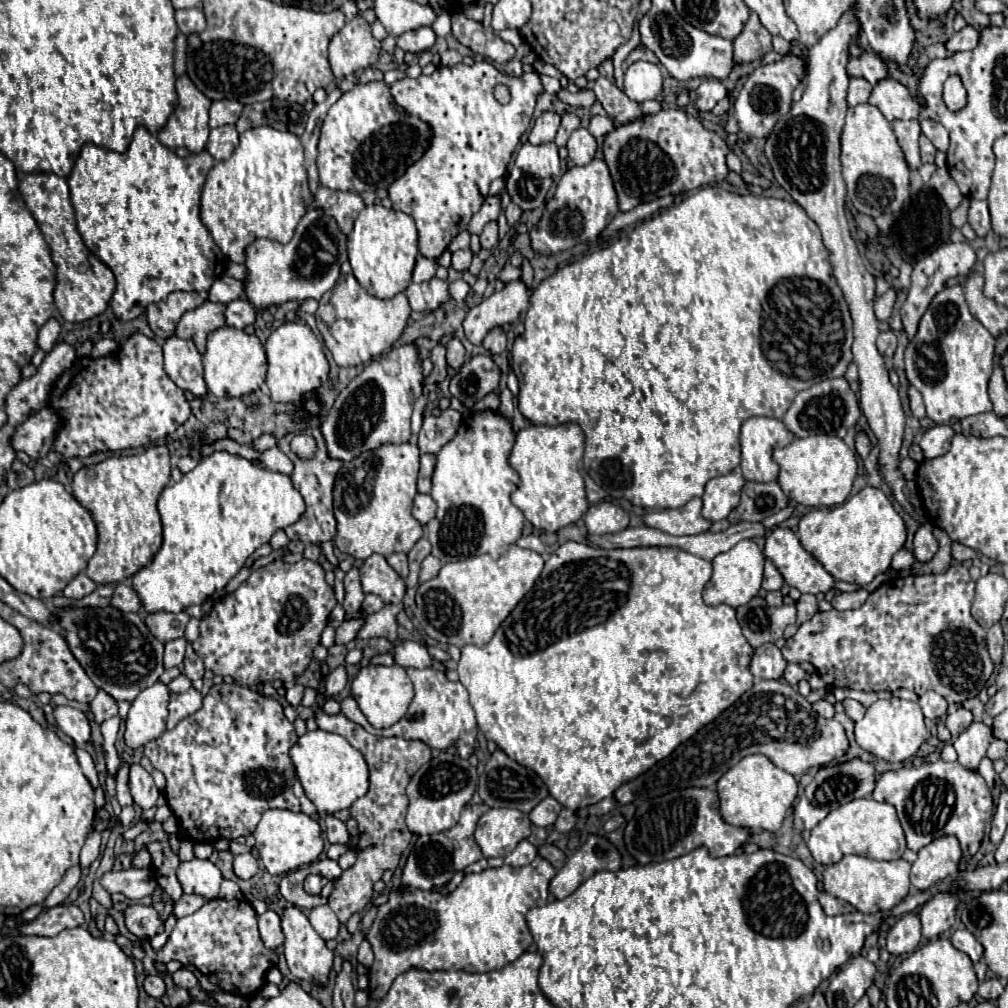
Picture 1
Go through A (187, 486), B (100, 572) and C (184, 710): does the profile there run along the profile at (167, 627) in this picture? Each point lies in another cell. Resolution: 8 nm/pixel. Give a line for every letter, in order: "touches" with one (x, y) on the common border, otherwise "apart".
A: touches (165, 610)
B: apart
C: apart

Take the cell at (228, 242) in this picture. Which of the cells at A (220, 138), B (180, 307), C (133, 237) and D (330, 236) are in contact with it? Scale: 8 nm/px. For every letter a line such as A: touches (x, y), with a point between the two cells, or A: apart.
A: touches (230, 155)
B: apart
C: touches (202, 220)
D: touches (273, 238)

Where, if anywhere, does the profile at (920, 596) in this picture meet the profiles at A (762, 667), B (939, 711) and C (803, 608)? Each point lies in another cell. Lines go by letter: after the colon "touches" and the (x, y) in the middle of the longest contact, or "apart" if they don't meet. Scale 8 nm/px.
A: touches (783, 657)
B: touches (938, 694)
C: touches (809, 618)

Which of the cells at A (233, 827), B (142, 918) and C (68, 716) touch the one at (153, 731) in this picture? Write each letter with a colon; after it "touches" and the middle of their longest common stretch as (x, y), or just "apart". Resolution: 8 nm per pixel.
A: touches (155, 738)
B: apart
C: apart

